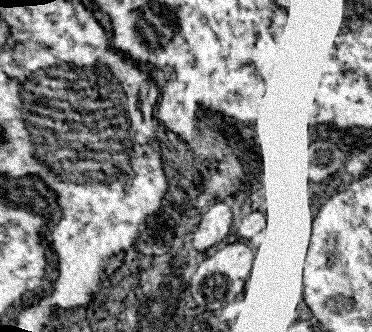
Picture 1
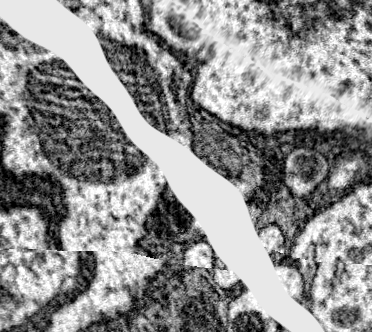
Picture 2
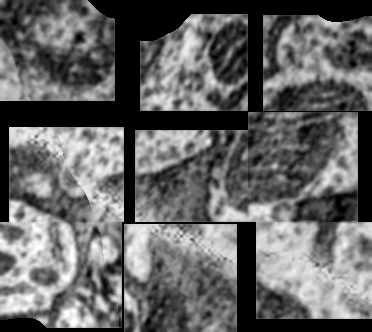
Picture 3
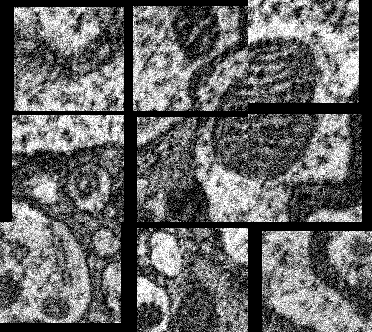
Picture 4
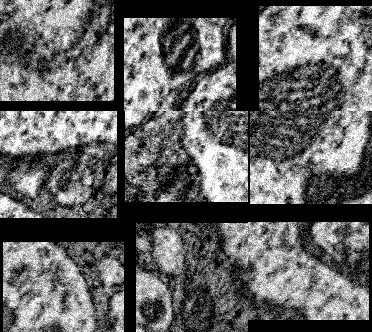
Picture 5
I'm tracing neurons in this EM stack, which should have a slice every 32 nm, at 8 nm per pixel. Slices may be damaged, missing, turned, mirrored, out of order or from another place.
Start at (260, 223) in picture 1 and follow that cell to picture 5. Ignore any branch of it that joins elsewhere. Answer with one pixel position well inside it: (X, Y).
(111, 272)

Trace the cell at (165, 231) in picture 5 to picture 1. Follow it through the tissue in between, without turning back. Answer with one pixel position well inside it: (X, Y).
(216, 224)

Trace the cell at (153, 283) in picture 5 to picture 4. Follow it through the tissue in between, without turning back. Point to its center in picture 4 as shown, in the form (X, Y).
(143, 306)

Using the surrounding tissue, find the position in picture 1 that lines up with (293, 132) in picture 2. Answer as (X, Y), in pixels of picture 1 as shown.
(313, 128)

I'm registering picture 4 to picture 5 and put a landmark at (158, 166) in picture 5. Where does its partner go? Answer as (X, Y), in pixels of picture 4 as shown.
(169, 190)

